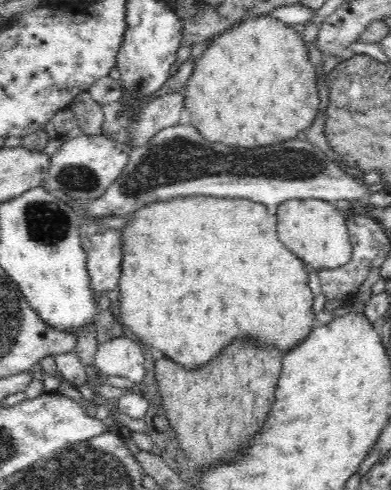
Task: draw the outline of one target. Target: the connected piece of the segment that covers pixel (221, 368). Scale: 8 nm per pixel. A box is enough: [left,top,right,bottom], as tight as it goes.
[155,340,283,473]

